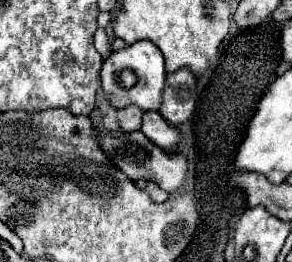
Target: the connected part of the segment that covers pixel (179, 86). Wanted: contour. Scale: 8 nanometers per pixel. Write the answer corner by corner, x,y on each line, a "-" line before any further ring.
183,67
167,75
167,87
163,91
163,107
159,113
171,123
181,125
193,117
197,101
197,77
191,69

